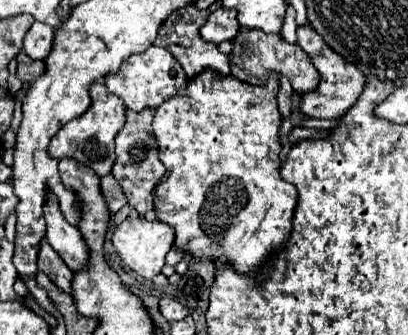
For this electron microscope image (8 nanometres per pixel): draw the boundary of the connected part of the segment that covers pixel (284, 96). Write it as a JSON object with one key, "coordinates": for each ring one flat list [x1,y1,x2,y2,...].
{"coordinates":[[281,77,281,89,279,89,277,101,279,101,281,115,289,117,291,115,291,105,293,105,293,87,291,87,289,79,285,79,285,77]]}

